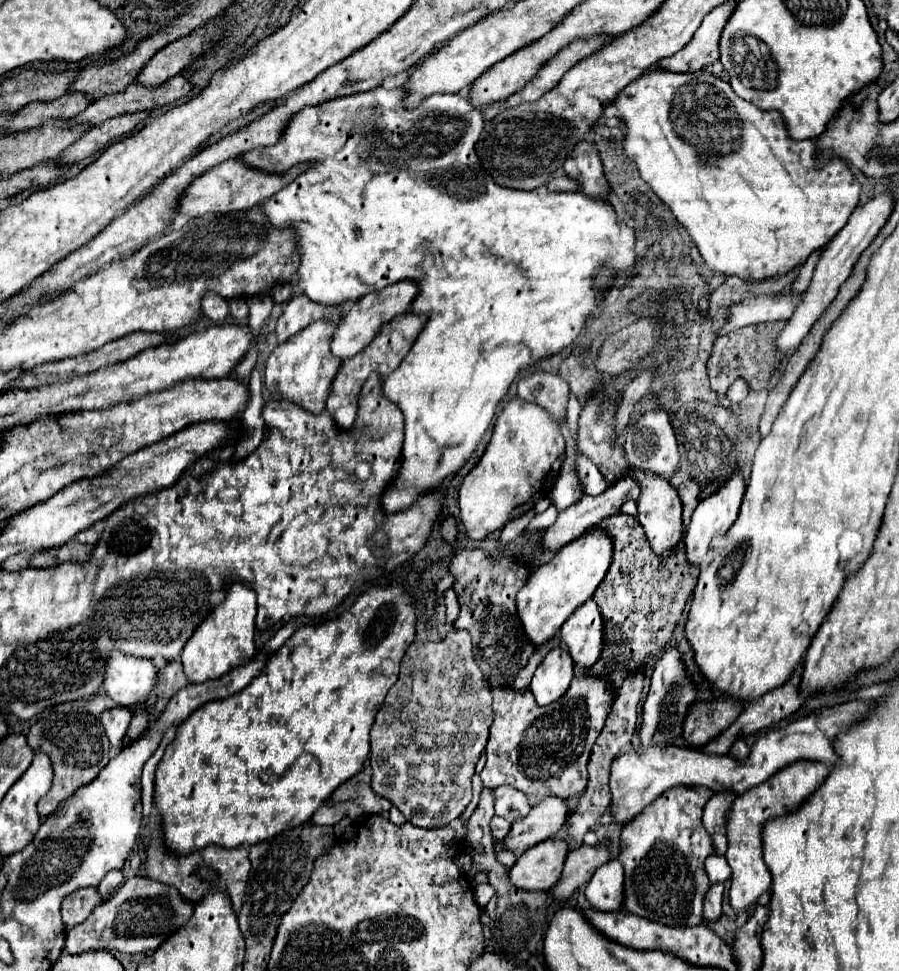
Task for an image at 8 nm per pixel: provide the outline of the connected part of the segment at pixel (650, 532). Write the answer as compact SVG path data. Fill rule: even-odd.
M634 469L629 472L631 477L640 481L640 499L636 501L638 505L638 523L644 527L648 543L652 547L652 551L662 557L668 559L668 555L678 547L678 543L684 539L684 527L682 527L682 501L676 493L676 489L666 481L660 479L658 475L650 472L645 472L641 476L639 469Z

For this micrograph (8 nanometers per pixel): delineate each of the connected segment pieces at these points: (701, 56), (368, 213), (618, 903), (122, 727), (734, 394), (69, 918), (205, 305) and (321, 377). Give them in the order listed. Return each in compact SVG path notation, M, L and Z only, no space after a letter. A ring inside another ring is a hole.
M728 1L724 5L714 7L694 33L692 41L680 49L676 55L662 59L660 67L674 71L674 73L688 73L688 71L698 71L708 67L710 63L718 61L720 57L720 35L724 25L728 23L734 7L738 1Z
M376 87L372 91L328 99L318 105L308 105L290 117L290 121L286 123L282 131L282 139L278 143L268 145L268 147L256 147L252 153L244 153L240 157L244 165L254 167L256 171L266 171L266 173L286 173L288 169L300 163L308 163L310 167L302 171L288 187L282 187L270 199L260 203L272 227L292 229L296 233L296 249L300 257L298 281L300 281L300 289L304 291L308 299L322 303L322 305L344 305L346 301L356 301L370 291L380 291L404 279L412 279L418 283L420 293L418 293L418 299L414 299L412 303L412 311L428 313L430 319L426 327L422 329L422 333L418 335L412 349L408 351L408 355L404 357L404 361L400 363L400 367L384 379L384 397L400 407L400 411L404 413L404 421L406 421L406 439L404 439L404 449L402 449L400 471L396 473L396 479L388 485L388 489L382 495L382 503L388 513L406 509L418 497L442 485L448 477L456 475L456 471L468 461L468 457L472 455L472 451L484 437L486 429L490 427L496 415L498 403L508 393L516 375L522 369L528 369L530 365L534 365L536 361L544 357L552 357L560 353L562 349L570 347L574 339L578 337L578 333L584 329L584 325L590 319L596 319L600 315L598 307L604 301L604 295L600 287L596 287L594 283L596 275L600 275L600 267L606 267L612 273L610 289L628 285L628 281L636 275L636 267L634 267L636 235L630 227L618 221L614 207L608 201L588 197L582 191L552 193L544 185L534 191L520 191L520 189L508 189L508 187L496 185L490 173L486 173L480 167L480 159L476 155L476 141L480 139L480 133L484 129L484 117L480 109L472 107L466 97L456 95L456 93L454 95L440 95L440 93L430 95L422 99L418 107L406 109L404 95L406 95L404 89L388 91L388 89ZM620 277L624 277L624 283L618 283Z
M610 859L596 869L586 885L586 899L598 911L618 911L624 903L624 867Z
M114 707L114 709L106 709L102 715L100 715L100 721L104 725L104 731L112 743L114 749L120 747L124 735L126 735L126 729L128 729L128 723L132 719L132 711L128 707Z
M736 379L730 389L726 391L726 397L732 401L732 403L740 403L744 397L748 395L748 385L744 383L744 379Z
M94 887L74 891L74 895L68 895L62 903L64 925L72 927L72 925L78 925L78 923L86 921L88 915L92 913L92 909L100 903L102 903L102 897L100 897L98 889L94 889Z
M206 291L202 297L202 311L208 319L212 319L214 323L222 323L228 317L228 303L224 299L220 299L218 293L214 291Z
M320 319L308 325L306 329L302 329L300 333L296 333L292 339L288 339L288 343L280 343L274 349L274 353L266 363L266 375L264 375L266 389L274 399L292 401L316 415L324 411L326 399L330 395L332 379L336 377L342 365L342 359L334 357L330 351L330 341L334 331L336 331L336 323L328 319Z

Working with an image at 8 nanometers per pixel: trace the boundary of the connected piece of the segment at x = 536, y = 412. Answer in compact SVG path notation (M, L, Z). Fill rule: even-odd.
M520 397L510 399L496 419L492 439L480 463L464 477L460 489L460 511L468 537L488 537L510 519L530 511L538 499L546 497L560 475L564 447L566 443L560 427L556 427L540 407Z

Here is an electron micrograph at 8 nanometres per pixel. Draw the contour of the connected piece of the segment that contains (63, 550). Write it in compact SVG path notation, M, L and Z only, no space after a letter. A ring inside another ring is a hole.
M70 541L68 545L60 547L60 563L84 563L90 559L92 545L80 545L78 541Z

